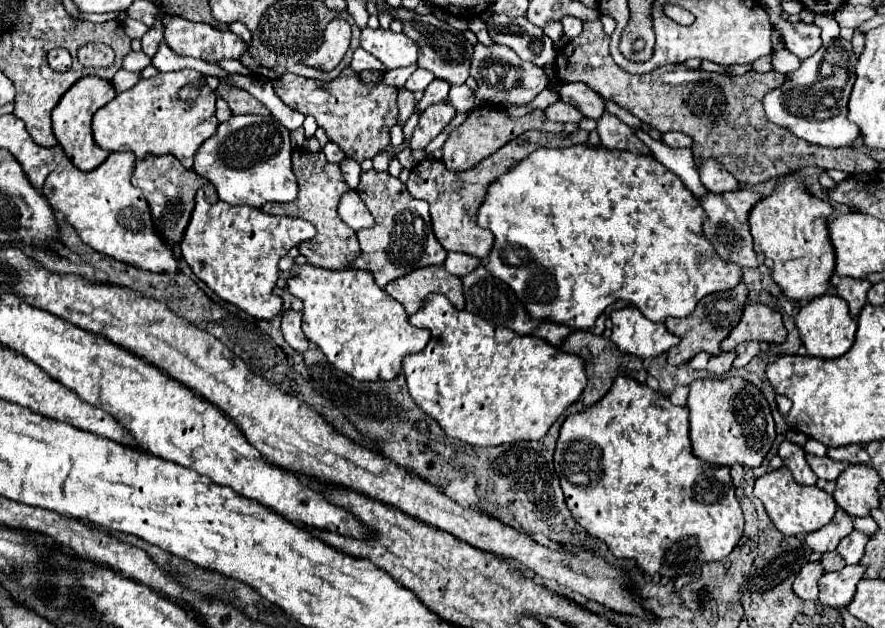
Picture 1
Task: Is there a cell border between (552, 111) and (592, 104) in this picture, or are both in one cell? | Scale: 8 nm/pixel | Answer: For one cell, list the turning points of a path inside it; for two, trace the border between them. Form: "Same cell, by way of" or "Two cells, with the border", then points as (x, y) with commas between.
Two cells, with the border (560, 100), (569, 103), (570, 105), (572, 105), (572, 107), (575, 107), (578, 111), (580, 111), (582, 115), (584, 115), (584, 117)

